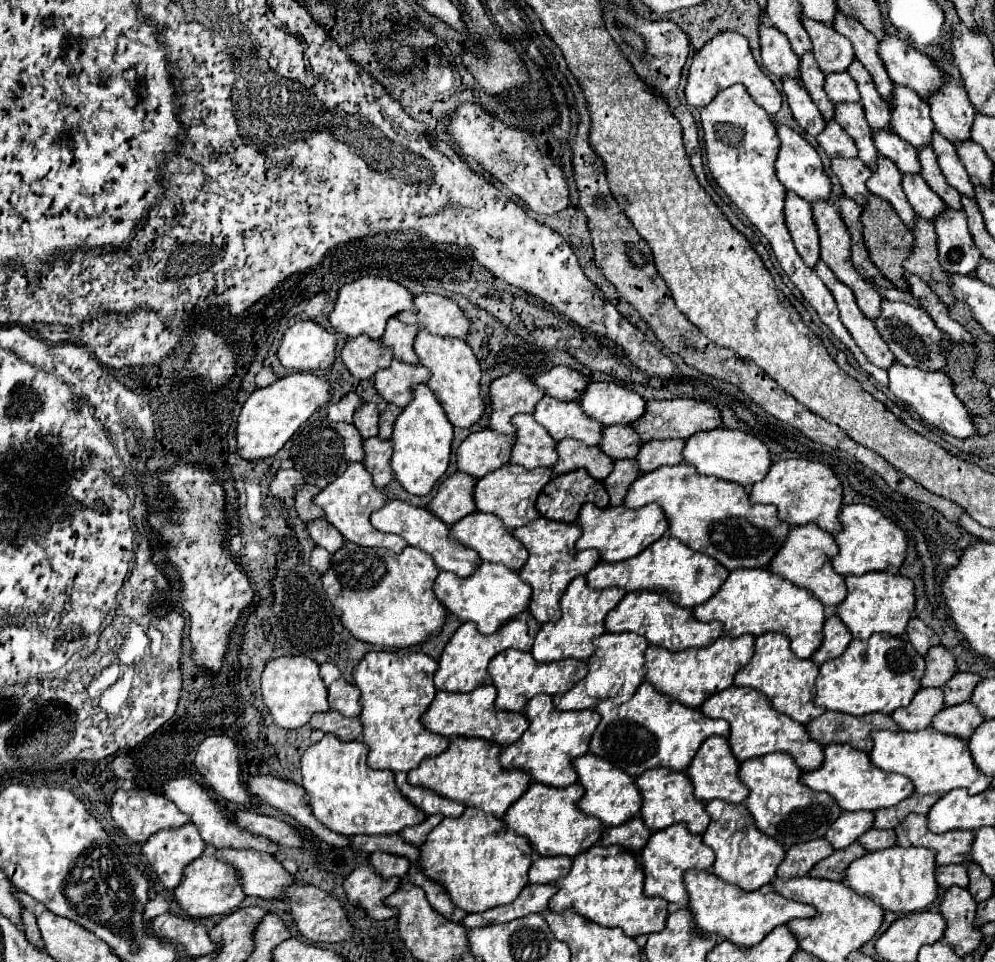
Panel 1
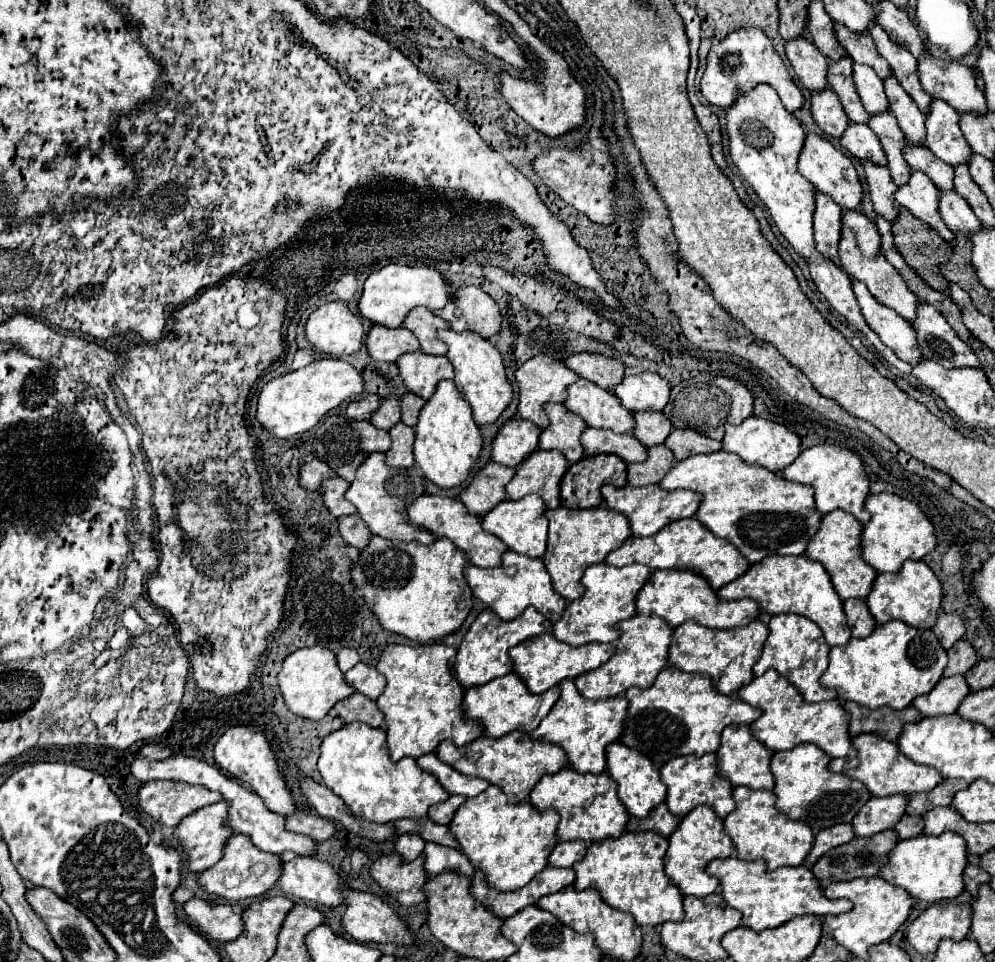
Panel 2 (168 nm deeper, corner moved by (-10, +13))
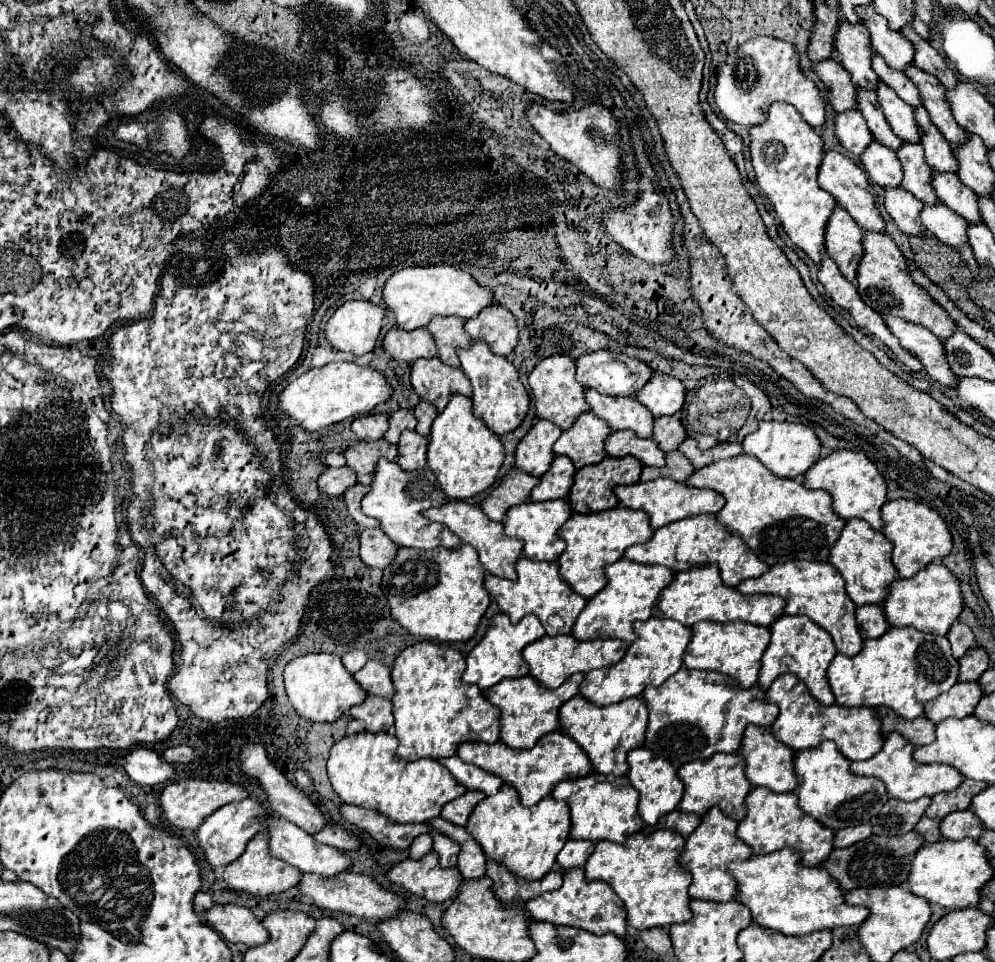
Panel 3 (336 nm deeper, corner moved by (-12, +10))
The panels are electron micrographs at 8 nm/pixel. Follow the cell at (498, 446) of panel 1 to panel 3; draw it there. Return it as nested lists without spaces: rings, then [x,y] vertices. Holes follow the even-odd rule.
[[[538,420],[516,448],[516,468],[540,478],[550,468],[554,458],[552,444],[560,438],[560,434],[562,430],[558,426],[550,424],[548,420]]]

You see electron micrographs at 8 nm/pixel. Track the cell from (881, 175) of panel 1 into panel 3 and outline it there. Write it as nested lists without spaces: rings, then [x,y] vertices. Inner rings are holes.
[[[944,202],[938,204],[924,204],[920,212],[920,220],[926,230],[930,230],[934,236],[938,236],[944,244],[956,248],[962,256],[962,260],[970,266],[972,274],[978,276],[978,266],[972,256],[972,248],[966,238],[966,220],[958,216],[954,210],[950,210]]]

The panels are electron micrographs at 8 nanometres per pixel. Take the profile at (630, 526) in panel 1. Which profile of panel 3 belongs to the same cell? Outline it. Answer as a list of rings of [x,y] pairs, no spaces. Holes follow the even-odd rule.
[[[658,478],[652,482],[638,482],[632,486],[616,486],[614,488],[620,504],[630,510],[644,510],[650,518],[652,530],[658,530],[670,522],[688,518],[688,516],[698,516],[698,514],[716,514],[724,506],[724,498],[716,494],[714,490],[698,490],[690,488],[686,484],[674,482],[670,478]]]

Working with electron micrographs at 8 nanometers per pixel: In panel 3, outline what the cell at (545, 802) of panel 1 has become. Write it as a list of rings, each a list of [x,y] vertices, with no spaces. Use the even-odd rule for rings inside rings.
[[[592,772],[582,778],[574,778],[568,782],[560,782],[550,792],[552,798],[564,800],[572,814],[572,840],[610,840],[610,842],[624,842],[630,834],[642,830],[644,822],[636,810],[638,796],[636,788],[628,784],[626,776],[606,776]]]

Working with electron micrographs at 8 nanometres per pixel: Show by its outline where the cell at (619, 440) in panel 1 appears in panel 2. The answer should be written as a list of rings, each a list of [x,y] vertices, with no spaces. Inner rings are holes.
[[[640,411],[634,413],[634,419],[636,419],[634,435],[638,435],[640,441],[648,447],[662,445],[672,431],[672,423],[660,411]]]

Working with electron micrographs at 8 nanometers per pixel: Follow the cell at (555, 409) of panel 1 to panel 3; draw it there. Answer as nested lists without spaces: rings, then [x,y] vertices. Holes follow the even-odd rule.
[[[592,388],[584,390],[584,398],[588,400],[590,412],[602,418],[612,430],[632,430],[642,438],[652,436],[652,422],[648,408],[644,408],[634,398],[622,396],[602,396]]]

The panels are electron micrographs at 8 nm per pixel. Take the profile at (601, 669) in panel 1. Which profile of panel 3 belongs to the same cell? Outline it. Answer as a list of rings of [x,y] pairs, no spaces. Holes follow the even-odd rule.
[[[650,618],[644,622],[638,620],[634,624],[634,632],[636,632],[636,642],[630,644],[626,656],[620,662],[584,674],[580,686],[580,694],[584,698],[588,698],[598,706],[616,704],[626,698],[642,694],[646,686],[660,686],[664,680],[668,680],[674,672],[682,668],[682,656],[690,642],[690,628],[670,618]]]

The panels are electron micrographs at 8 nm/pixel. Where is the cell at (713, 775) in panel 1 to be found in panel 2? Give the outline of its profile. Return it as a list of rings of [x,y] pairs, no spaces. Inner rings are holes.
[[[728,725],[722,733],[722,743],[718,749],[718,769],[734,785],[746,785],[750,789],[774,789],[774,777],[770,771],[772,749],[762,745],[750,731],[748,725]]]

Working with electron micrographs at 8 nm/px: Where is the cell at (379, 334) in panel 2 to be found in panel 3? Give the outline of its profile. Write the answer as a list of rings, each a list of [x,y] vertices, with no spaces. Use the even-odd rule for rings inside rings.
[[[392,328],[382,340],[382,348],[390,358],[398,362],[414,362],[416,358],[436,356],[436,344],[424,328],[416,328],[410,332]]]

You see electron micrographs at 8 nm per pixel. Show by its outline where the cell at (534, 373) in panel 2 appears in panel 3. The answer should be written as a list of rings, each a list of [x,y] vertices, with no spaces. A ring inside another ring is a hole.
[[[554,354],[554,356],[544,358],[540,364],[536,364],[532,374],[528,376],[528,384],[532,386],[530,390],[532,390],[532,396],[534,396],[536,416],[560,426],[562,430],[570,428],[572,422],[576,420],[576,416],[580,416],[582,412],[588,410],[588,404],[586,404],[584,394],[582,394],[584,388],[576,382],[574,372],[576,372],[574,360],[570,360],[568,356]]]

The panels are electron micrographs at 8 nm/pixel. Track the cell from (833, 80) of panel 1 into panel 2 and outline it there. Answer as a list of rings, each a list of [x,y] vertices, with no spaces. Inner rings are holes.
[[[854,65],[854,81],[858,95],[870,115],[890,111],[890,103],[884,93],[884,83],[868,65]]]

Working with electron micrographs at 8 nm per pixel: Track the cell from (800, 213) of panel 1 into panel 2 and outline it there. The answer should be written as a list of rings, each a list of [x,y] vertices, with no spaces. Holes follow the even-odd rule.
[[[816,193],[816,211],[814,211],[814,239],[816,249],[826,259],[840,265],[838,243],[842,231],[842,207],[836,205],[824,193]]]

